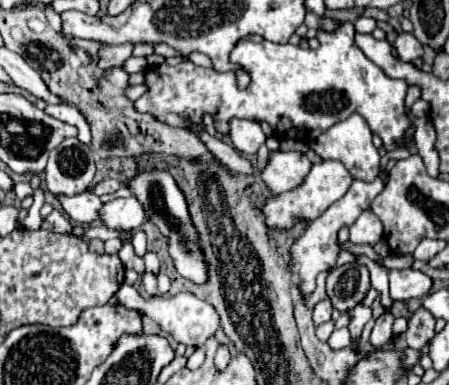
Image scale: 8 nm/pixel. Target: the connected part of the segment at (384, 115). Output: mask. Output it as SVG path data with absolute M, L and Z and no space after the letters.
M340 22L330 32L318 30L318 42L318 50L302 50L300 46L282 46L266 40L240 40L230 53L230 60L246 66L250 72L252 82L246 90L238 90L234 74L218 74L212 68L196 66L190 60L184 60L178 66L160 64L158 68L148 68L146 84L150 90L134 102L136 110L150 112L172 126L186 126L184 118L192 118L202 126L202 114L210 112L220 134L228 134L228 120L232 116L264 120L278 136L306 142L356 112L368 122L370 130L382 138L388 152L410 146L412 142L404 142L406 132L412 126L404 106L408 84L404 80L388 78L380 66L354 46L350 22Z

